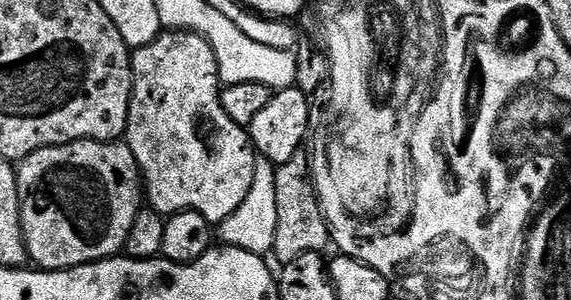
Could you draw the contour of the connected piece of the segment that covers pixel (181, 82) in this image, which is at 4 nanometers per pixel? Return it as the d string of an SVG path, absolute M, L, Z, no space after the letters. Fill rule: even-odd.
M166 31L152 43L133 50L130 58L130 66L134 72L134 86L132 87L132 95L130 96L130 110L128 111L128 123L126 124L124 141L125 144L129 145L132 155L136 155L136 163L142 171L144 197L148 202L149 208L155 209L157 213L163 215L183 213L185 209L196 211L200 215L204 215L204 219L209 221L211 226L217 227L221 225L224 219L228 219L228 215L232 215L232 211L236 211L236 207L240 207L240 203L244 203L244 198L247 197L248 191L252 187L256 150L250 143L249 132L234 123L228 117L226 111L224 111L224 107L221 106L218 64L216 63L216 55L212 51L212 47L198 33Z

